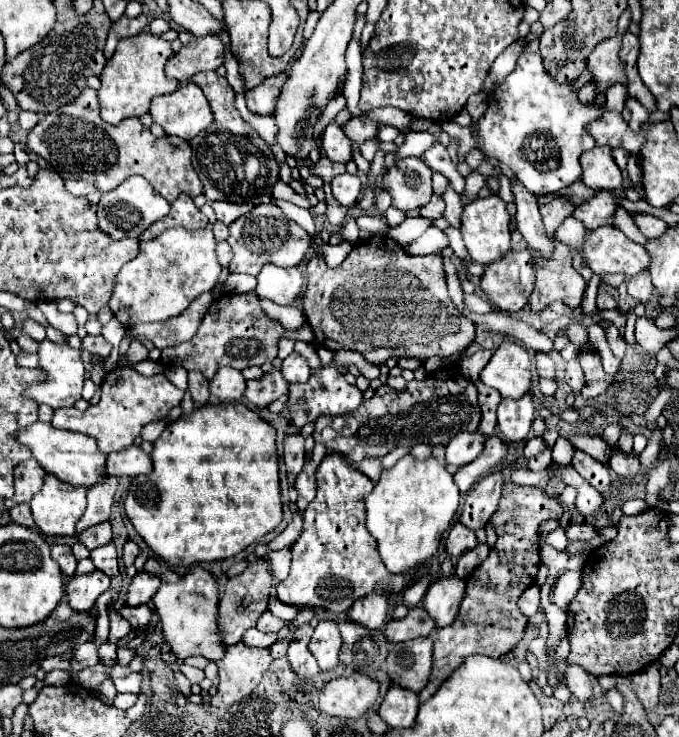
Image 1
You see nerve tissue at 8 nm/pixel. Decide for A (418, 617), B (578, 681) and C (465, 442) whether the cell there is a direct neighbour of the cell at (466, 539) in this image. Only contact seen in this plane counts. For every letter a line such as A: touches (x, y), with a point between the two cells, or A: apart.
A: apart
B: apart
C: apart

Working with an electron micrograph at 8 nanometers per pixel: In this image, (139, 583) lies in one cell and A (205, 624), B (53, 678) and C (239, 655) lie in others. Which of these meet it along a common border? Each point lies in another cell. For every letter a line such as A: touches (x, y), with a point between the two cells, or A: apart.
A: touches (155, 592)
B: apart
C: apart

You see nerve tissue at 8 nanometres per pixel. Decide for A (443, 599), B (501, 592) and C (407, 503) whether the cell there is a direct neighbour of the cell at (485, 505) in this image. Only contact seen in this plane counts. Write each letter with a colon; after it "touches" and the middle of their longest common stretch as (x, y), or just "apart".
A: apart
B: touches (497, 504)
C: touches (459, 508)

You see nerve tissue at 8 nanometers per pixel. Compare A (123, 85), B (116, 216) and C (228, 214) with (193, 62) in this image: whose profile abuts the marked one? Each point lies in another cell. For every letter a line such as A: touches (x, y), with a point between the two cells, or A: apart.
A: touches (169, 75)
B: apart
C: apart

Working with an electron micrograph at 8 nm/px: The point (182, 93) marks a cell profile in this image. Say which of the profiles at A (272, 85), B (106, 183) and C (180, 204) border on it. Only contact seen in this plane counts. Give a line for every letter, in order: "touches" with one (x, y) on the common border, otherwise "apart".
A: apart
B: touches (176, 136)
C: apart

